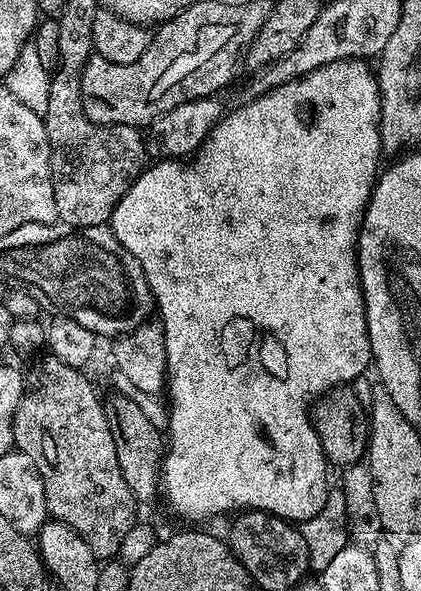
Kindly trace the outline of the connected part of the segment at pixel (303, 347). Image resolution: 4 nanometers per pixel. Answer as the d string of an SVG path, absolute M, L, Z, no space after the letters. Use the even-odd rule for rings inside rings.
M336 59L333 63L323 65L311 73L302 75L300 79L292 79L278 87L258 94L257 99L250 103L245 103L229 115L226 114L221 122L214 125L209 132L208 139L202 143L196 155L191 161L179 159L162 158L161 163L146 166L127 189L127 193L115 205L112 217L109 218L108 228L113 232L114 237L121 242L121 247L127 249L127 253L139 264L139 269L147 277L147 285L153 294L156 314L159 316L161 332L165 338L165 369L167 372L167 395L169 391L169 435L167 431L167 446L163 451L161 461L161 486L163 499L169 502L169 507L177 515L182 515L185 519L209 519L212 515L225 515L228 511L240 513L242 511L266 511L269 515L278 515L280 519L288 519L294 525L300 525L306 519L315 517L319 509L327 501L331 484L325 476L327 464L325 454L321 448L321 442L317 436L317 431L311 422L311 404L320 399L327 391L335 387L352 384L360 380L365 375L364 371L371 367L373 354L369 344L369 334L367 333L367 317L365 316L365 298L361 292L361 278L359 277L359 265L357 264L357 235L361 231L361 222L365 216L365 207L373 195L373 187L377 183L379 168L382 166L383 152L381 150L381 90L377 84L377 77L374 68L364 59Z

